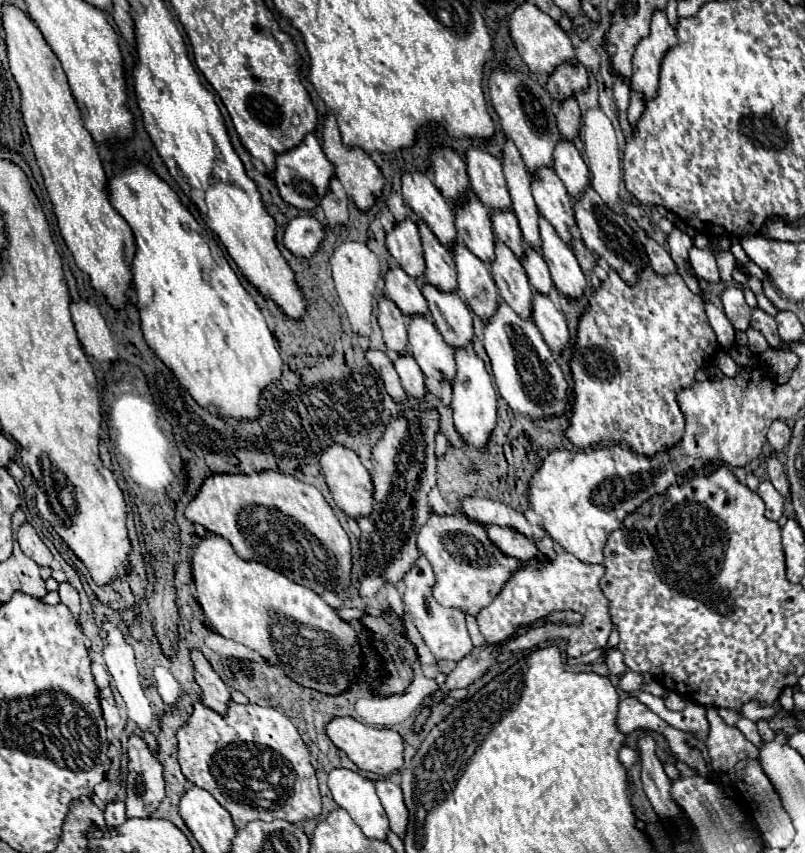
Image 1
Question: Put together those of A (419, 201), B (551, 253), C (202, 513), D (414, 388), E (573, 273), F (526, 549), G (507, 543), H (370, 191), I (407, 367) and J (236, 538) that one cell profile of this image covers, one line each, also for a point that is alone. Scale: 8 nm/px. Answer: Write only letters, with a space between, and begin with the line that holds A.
A
B E
C J
D I
F G
H

